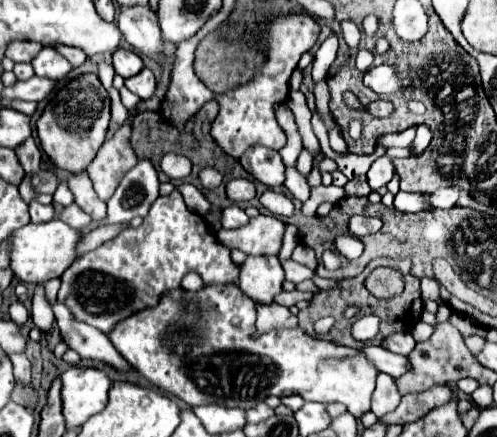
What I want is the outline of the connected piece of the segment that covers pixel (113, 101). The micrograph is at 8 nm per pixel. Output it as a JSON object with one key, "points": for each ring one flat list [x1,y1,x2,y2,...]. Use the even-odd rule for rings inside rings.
{"points":[[114,87,110,88,109,97,111,106,111,120,113,120,113,122,117,122,117,124,121,126,121,124,127,120,129,112,127,112,127,108,121,104,121,100,119,100,119,91,115,90]]}

